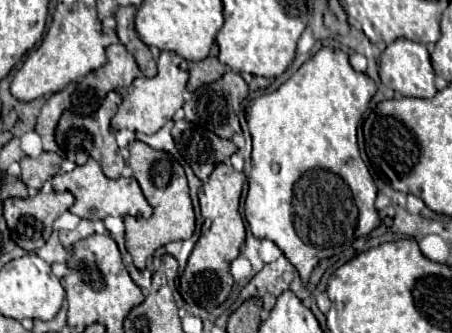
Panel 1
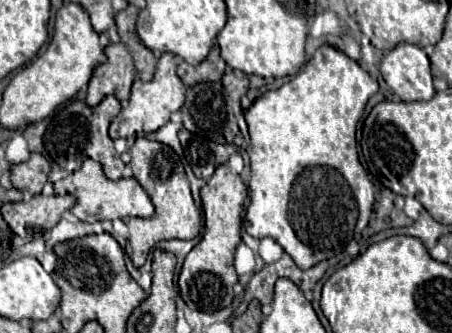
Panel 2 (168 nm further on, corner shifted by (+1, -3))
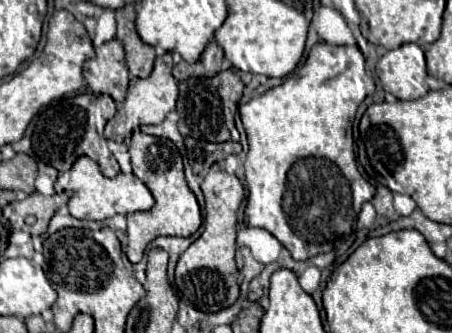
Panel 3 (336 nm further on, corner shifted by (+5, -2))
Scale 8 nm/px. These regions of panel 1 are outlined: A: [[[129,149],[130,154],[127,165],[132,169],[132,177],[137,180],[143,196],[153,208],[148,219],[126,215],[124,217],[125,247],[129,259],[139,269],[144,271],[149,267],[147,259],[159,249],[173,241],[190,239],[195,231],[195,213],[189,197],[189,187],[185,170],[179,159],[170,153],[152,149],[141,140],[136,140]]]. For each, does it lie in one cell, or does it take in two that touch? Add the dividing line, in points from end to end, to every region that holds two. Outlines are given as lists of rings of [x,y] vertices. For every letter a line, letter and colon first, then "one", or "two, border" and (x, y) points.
A: one

